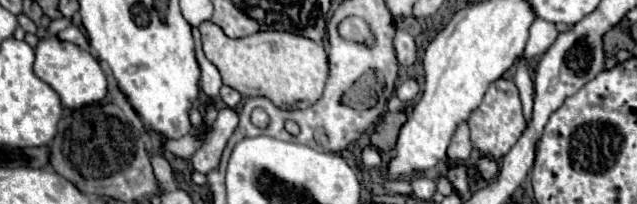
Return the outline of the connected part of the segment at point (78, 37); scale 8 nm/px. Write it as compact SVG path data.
M69 26L69 28L65 28L63 32L59 32L59 34L57 34L57 38L59 38L59 40L73 42L73 44L81 46L83 50L89 50L89 42L87 42L87 38L85 38L85 34L81 32L81 28L79 28L79 26Z

